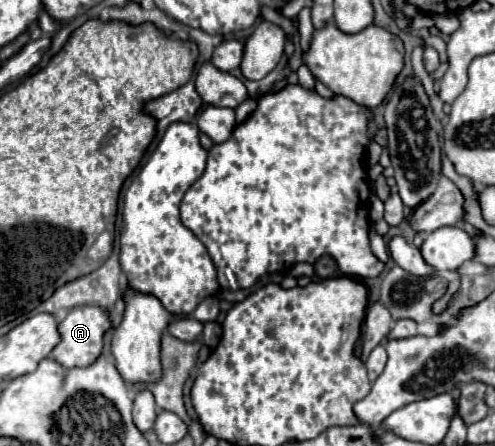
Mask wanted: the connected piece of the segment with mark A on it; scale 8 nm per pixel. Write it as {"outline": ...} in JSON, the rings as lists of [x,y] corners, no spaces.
{"outline":[[[82,304],[74,306],[68,316],[58,324],[58,334],[60,334],[60,344],[52,350],[52,358],[62,366],[62,368],[84,368],[90,366],[102,352],[102,340],[104,332],[110,328],[108,314],[94,304]]]}

